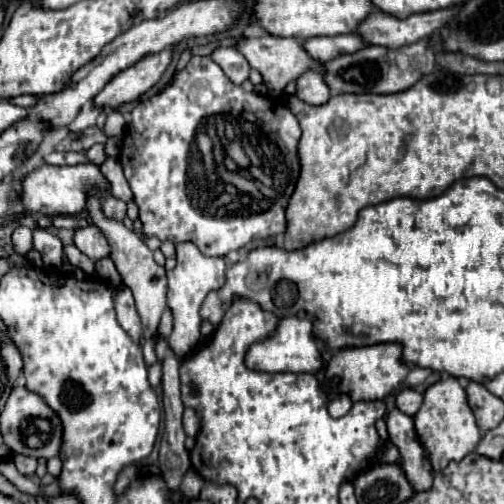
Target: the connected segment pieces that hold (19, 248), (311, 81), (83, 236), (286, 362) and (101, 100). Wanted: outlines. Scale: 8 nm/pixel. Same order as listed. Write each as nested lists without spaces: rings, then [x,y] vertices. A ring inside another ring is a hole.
[[[18,226],[12,234],[12,242],[14,242],[16,252],[26,254],[28,250],[32,250],[32,230],[26,226]]]
[[[310,70],[310,74],[302,74],[302,78],[296,80],[298,90],[296,96],[312,106],[322,106],[330,100],[330,88],[324,82],[322,74],[314,74],[314,70]]]
[[[90,224],[86,228],[78,228],[74,234],[74,244],[80,248],[80,252],[84,252],[94,262],[110,256],[110,244],[108,244],[106,236],[94,224]]]
[[[298,316],[282,318],[274,336],[270,336],[266,342],[258,342],[250,346],[246,354],[246,366],[250,370],[260,370],[260,372],[310,372],[312,374],[322,370],[324,362],[312,332],[312,320],[298,318]]]
[[[166,48],[156,54],[148,54],[130,68],[118,72],[94,98],[94,104],[100,108],[118,108],[126,102],[138,100],[148,92],[166,72],[172,62],[172,50]]]

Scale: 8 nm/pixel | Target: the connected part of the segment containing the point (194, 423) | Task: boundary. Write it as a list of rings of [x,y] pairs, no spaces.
[[[184,408],[184,432],[186,436],[196,436],[200,430],[200,420],[192,408]]]

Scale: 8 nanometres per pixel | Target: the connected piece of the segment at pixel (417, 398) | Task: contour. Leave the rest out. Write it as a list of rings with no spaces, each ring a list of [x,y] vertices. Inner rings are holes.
[[[402,388],[396,396],[396,408],[408,416],[414,416],[422,406],[422,394],[412,388]]]

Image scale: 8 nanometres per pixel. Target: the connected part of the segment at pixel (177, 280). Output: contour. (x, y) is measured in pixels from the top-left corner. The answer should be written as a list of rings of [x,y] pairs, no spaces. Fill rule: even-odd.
[[[182,242],[176,244],[176,268],[168,272],[168,306],[172,308],[174,316],[174,330],[168,336],[168,344],[176,352],[176,356],[186,356],[192,346],[198,344],[200,340],[200,324],[202,318],[198,314],[200,304],[204,302],[206,294],[212,290],[218,290],[226,282],[226,262],[224,258],[208,258],[204,256],[192,242]]]

